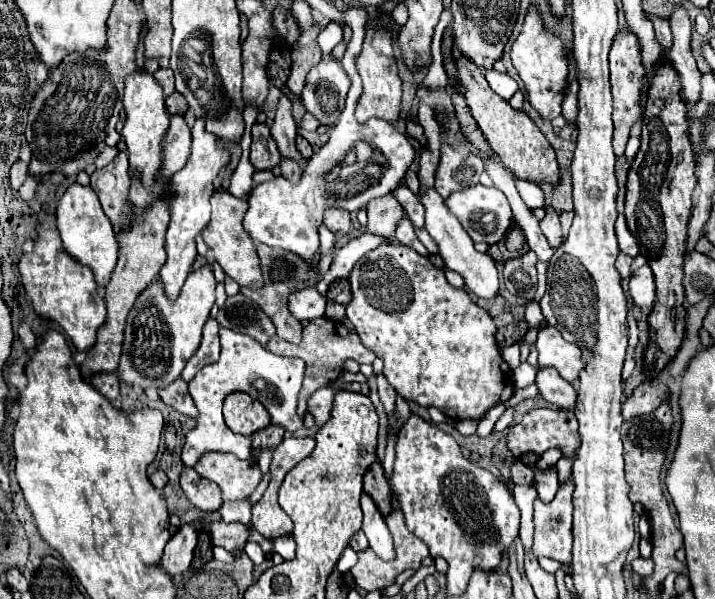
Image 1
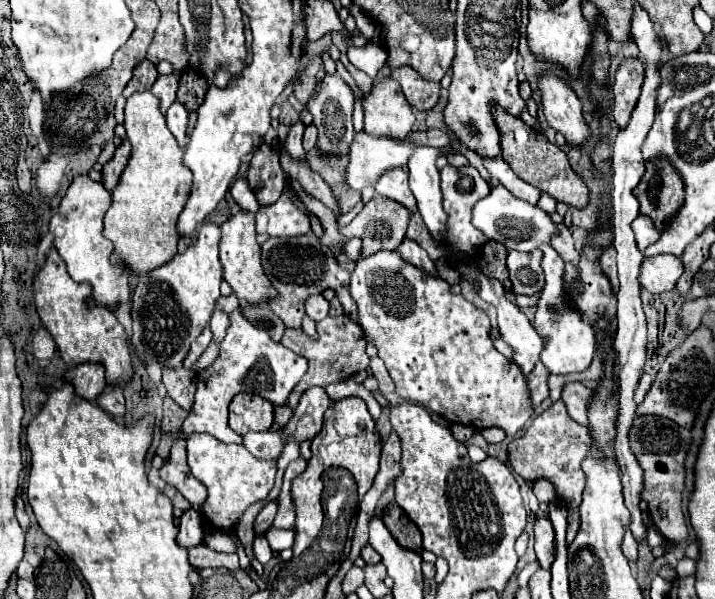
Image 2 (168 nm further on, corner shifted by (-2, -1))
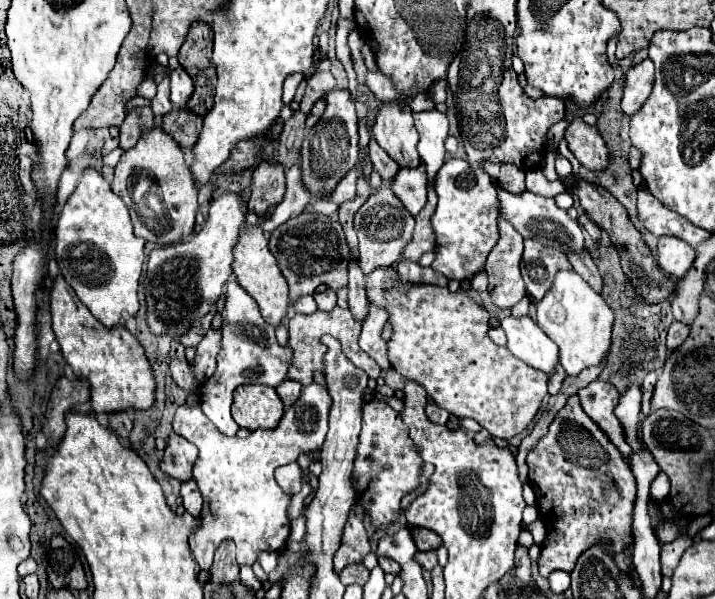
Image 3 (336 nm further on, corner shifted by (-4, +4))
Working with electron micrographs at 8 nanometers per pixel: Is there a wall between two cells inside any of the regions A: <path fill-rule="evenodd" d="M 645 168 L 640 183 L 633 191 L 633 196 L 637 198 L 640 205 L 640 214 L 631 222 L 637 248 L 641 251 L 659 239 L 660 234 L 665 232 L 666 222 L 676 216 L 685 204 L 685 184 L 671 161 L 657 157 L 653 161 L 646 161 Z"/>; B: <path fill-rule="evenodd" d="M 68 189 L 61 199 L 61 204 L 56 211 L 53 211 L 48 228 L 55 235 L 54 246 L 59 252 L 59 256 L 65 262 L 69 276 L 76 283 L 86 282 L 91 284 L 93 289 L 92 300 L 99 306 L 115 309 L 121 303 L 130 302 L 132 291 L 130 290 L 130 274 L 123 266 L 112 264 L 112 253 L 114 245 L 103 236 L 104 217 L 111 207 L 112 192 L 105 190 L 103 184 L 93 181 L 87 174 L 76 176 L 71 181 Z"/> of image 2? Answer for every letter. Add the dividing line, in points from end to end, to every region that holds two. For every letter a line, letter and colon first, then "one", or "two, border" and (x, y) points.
A: two, border (639, 214), (643, 214), (653, 224), (653, 228), (659, 234)
B: one

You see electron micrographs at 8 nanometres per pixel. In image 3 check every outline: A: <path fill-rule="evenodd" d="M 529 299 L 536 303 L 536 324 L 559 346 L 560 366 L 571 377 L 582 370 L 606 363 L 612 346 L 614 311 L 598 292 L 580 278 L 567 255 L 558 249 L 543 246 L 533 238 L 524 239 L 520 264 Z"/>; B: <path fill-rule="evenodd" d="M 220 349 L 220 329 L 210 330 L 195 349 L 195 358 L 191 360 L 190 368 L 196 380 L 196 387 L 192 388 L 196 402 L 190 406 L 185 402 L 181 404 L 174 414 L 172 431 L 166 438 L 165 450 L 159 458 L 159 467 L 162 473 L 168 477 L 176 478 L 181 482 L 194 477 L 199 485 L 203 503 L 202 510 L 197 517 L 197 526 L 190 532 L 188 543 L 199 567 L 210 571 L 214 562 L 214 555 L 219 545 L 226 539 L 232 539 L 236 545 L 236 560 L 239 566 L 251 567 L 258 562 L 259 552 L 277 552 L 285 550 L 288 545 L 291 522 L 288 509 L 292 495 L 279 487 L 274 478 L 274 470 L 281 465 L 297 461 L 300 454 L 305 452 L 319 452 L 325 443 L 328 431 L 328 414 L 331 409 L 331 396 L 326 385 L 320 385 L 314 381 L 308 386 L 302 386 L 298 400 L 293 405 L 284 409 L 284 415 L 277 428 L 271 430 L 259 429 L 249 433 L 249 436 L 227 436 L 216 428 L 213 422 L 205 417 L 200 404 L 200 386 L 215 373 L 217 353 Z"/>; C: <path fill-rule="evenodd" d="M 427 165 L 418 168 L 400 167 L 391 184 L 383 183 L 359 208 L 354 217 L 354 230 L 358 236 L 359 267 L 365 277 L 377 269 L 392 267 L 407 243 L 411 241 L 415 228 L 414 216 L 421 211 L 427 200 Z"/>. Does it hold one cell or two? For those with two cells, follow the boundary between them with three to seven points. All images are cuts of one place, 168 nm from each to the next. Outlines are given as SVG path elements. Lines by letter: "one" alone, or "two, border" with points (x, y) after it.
A: two, border (572, 271), (561, 270), (553, 278), (550, 288), (535, 302)
B: two, border (172, 431), (174, 430), (190, 441), (197, 450), (197, 457), (191, 470), (192, 476)
C: two, border (390, 184), (392, 193), (413, 216)

